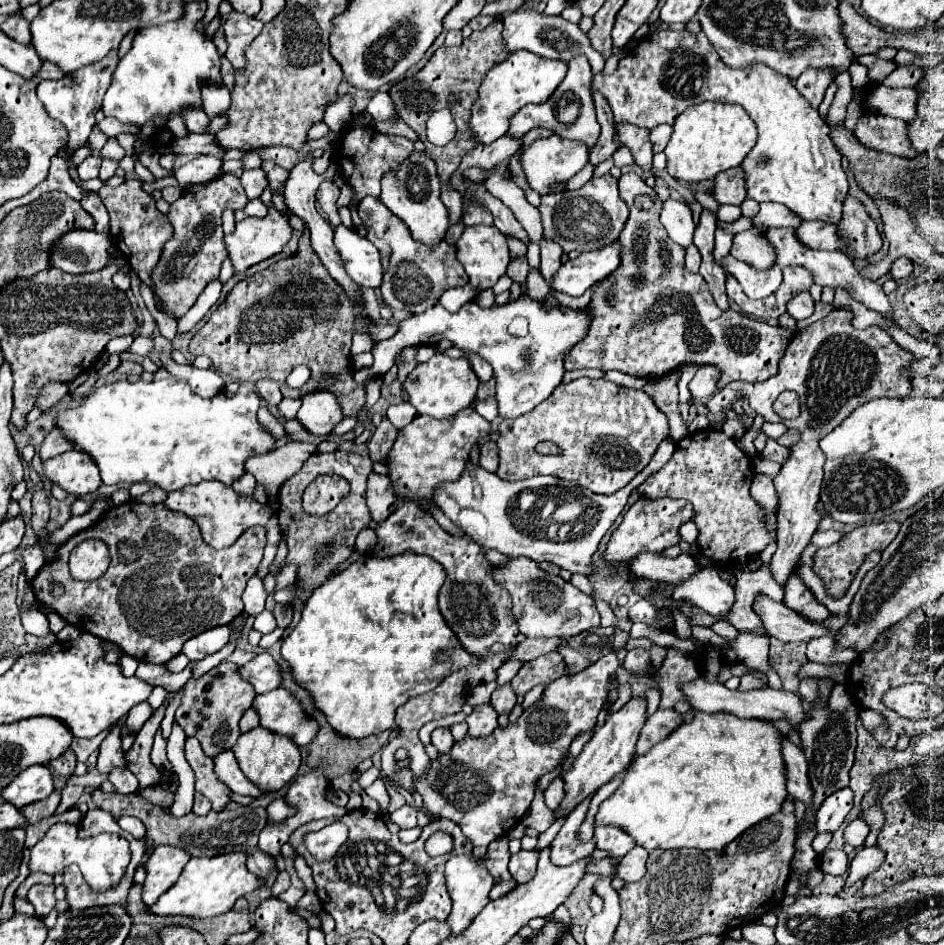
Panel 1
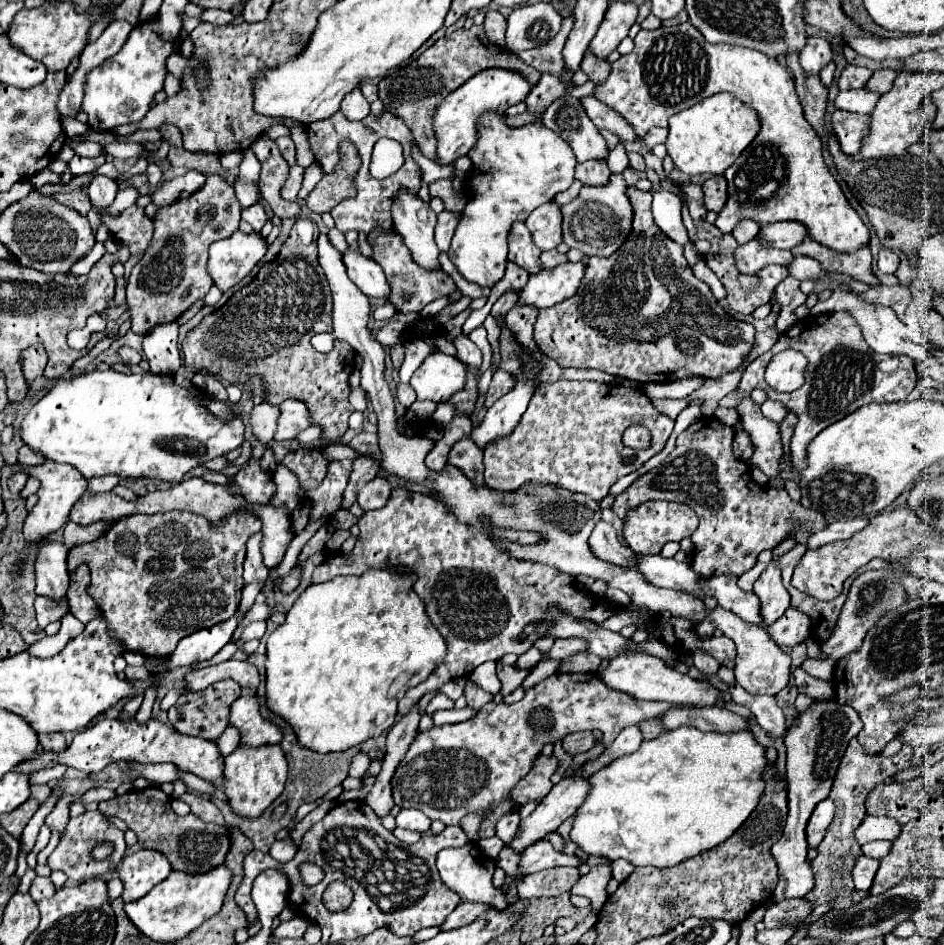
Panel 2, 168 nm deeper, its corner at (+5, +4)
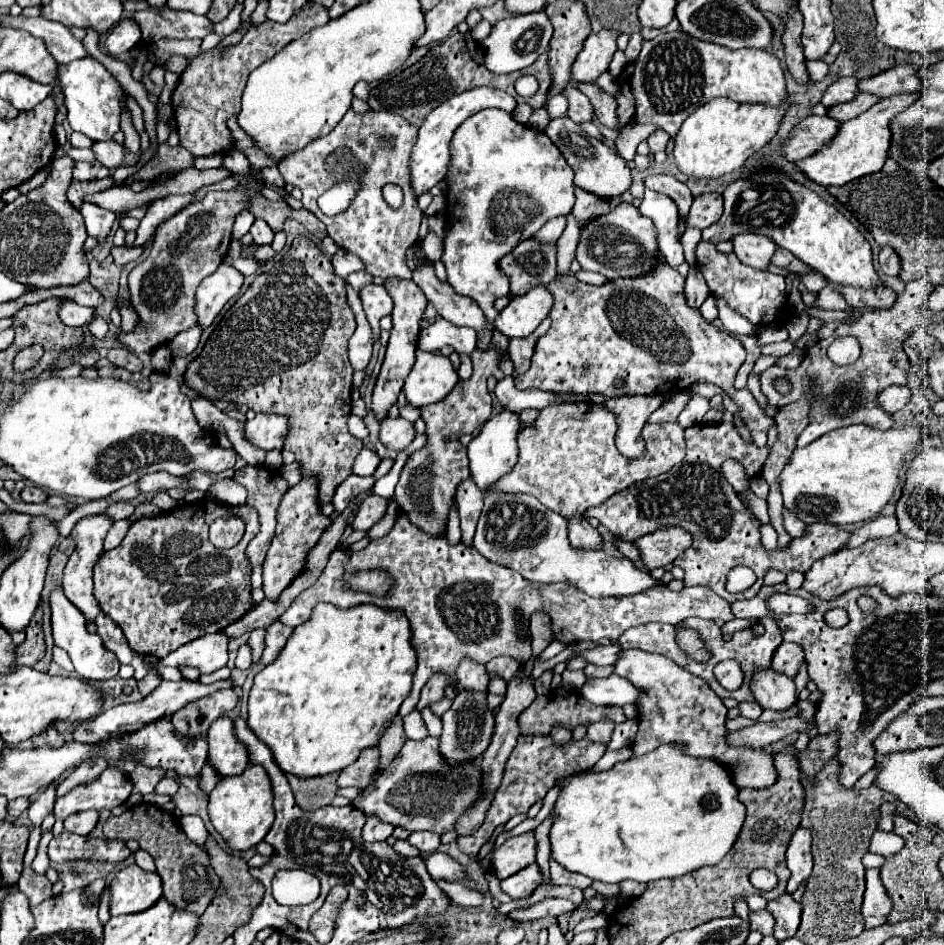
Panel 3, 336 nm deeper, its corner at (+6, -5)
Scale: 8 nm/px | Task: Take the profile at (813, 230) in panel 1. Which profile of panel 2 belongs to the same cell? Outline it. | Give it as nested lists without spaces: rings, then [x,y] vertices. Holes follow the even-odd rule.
[[[783,221],[761,227],[757,237],[763,241],[763,245],[771,245],[775,249],[793,249],[807,237],[807,229],[795,221]]]

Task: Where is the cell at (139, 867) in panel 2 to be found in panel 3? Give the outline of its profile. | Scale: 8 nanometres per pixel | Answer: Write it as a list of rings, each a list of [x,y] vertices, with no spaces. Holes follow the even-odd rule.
[[[130,864],[116,872],[110,890],[110,914],[134,914],[150,908],[162,896],[162,880],[156,872],[146,872],[138,864]]]

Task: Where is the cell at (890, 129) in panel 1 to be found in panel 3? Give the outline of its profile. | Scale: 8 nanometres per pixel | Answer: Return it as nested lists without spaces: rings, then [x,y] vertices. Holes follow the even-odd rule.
[[[808,116],[804,118],[790,138],[784,142],[784,154],[788,160],[802,160],[818,150],[822,150],[830,138],[834,138],[840,130],[840,122],[830,116]]]

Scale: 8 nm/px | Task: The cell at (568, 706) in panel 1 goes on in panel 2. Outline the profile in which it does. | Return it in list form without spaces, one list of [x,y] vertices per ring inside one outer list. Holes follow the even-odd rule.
[[[595,673],[551,675],[527,689],[525,697],[513,705],[491,701],[469,721],[419,731],[391,779],[395,805],[419,809],[431,821],[439,819],[445,825],[457,825],[461,817],[487,809],[489,815],[481,823],[479,835],[493,837],[499,817],[519,807],[509,799],[509,793],[515,781],[529,773],[545,743],[575,731],[599,729],[611,745],[623,727],[653,719],[674,707],[692,706],[633,699],[609,689]]]

